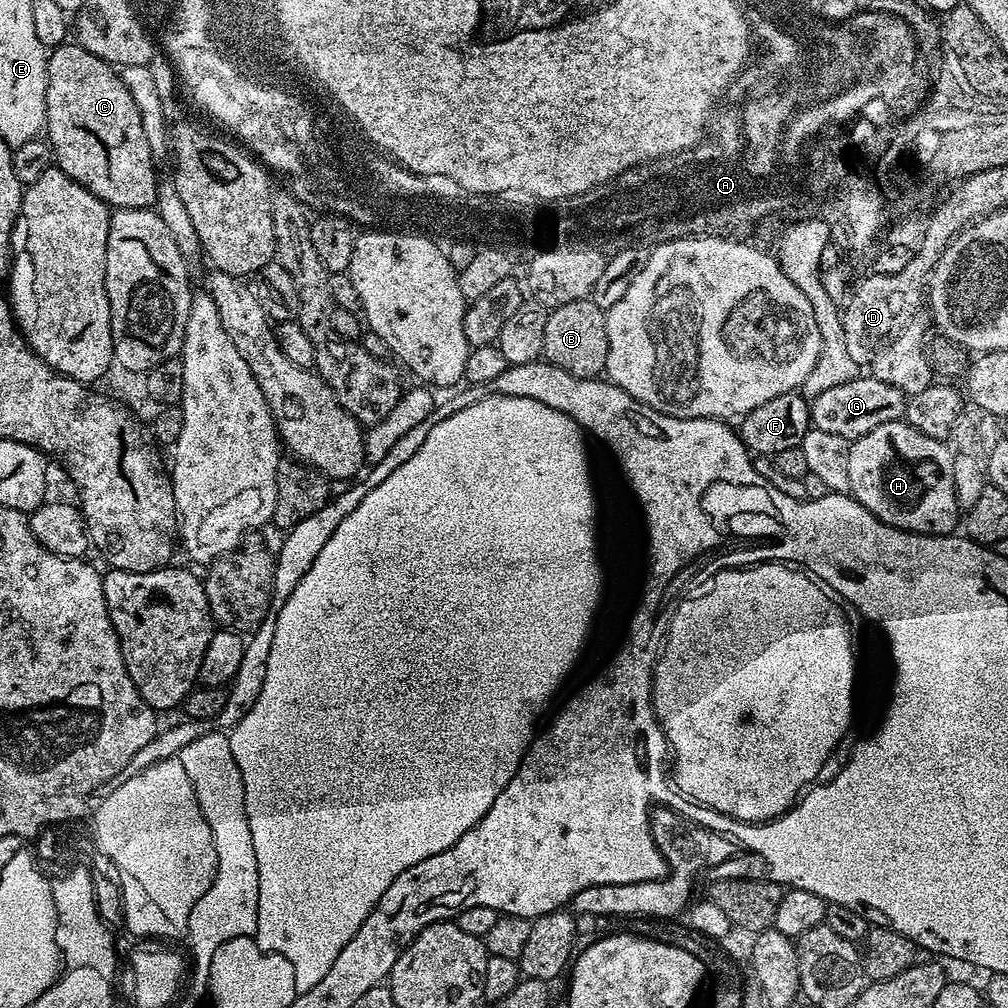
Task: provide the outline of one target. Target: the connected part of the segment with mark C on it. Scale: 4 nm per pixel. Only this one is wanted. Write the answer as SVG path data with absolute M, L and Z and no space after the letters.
M65 42L48 52L48 85L46 86L46 140L52 149L55 167L61 168L63 172L74 182L81 184L90 194L94 194L109 209L118 208L152 208L156 202L156 177L157 166L151 156L150 145L146 140L146 133L142 126L142 118L139 116L138 106L131 97L130 90L123 84L121 73L115 67L102 58L90 54L90 50L83 48L79 42Z

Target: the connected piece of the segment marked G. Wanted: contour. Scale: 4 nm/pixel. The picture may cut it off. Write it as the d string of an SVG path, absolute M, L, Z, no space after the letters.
M861 374L856 380L831 387L810 400L811 427L826 430L829 434L838 434L851 442L862 434L870 434L874 426L901 419L905 403L906 397L902 390L886 386L886 382L871 374Z

